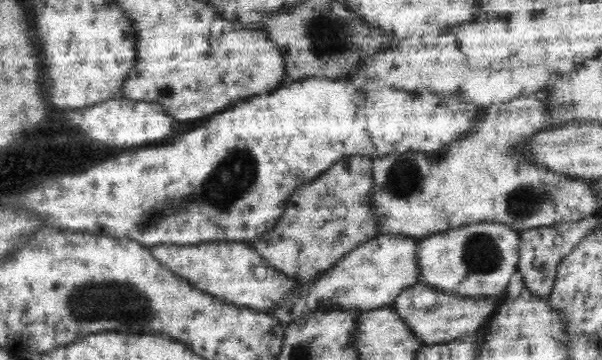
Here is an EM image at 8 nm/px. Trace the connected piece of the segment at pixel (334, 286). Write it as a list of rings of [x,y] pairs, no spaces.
[[[392,233],[379,234],[375,239],[360,244],[350,253],[346,253],[334,267],[324,271],[316,281],[299,283],[296,293],[281,303],[276,311],[269,311],[269,313],[280,320],[282,325],[286,325],[312,312],[352,309],[362,313],[385,306],[393,307],[396,297],[403,289],[419,282],[420,268],[418,268],[418,254],[416,254],[418,243],[420,240],[414,237]]]

